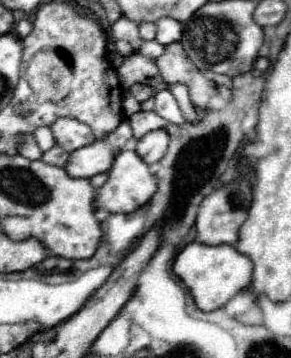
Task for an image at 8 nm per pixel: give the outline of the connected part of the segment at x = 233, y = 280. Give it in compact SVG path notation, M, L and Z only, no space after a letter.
M192 241L176 255L172 263L172 271L188 287L198 309L214 311L214 309L220 309L226 301L230 301L234 295L238 295L242 289L250 285L252 261L246 255L238 253L232 245L210 247L210 245L200 245L198 241Z

